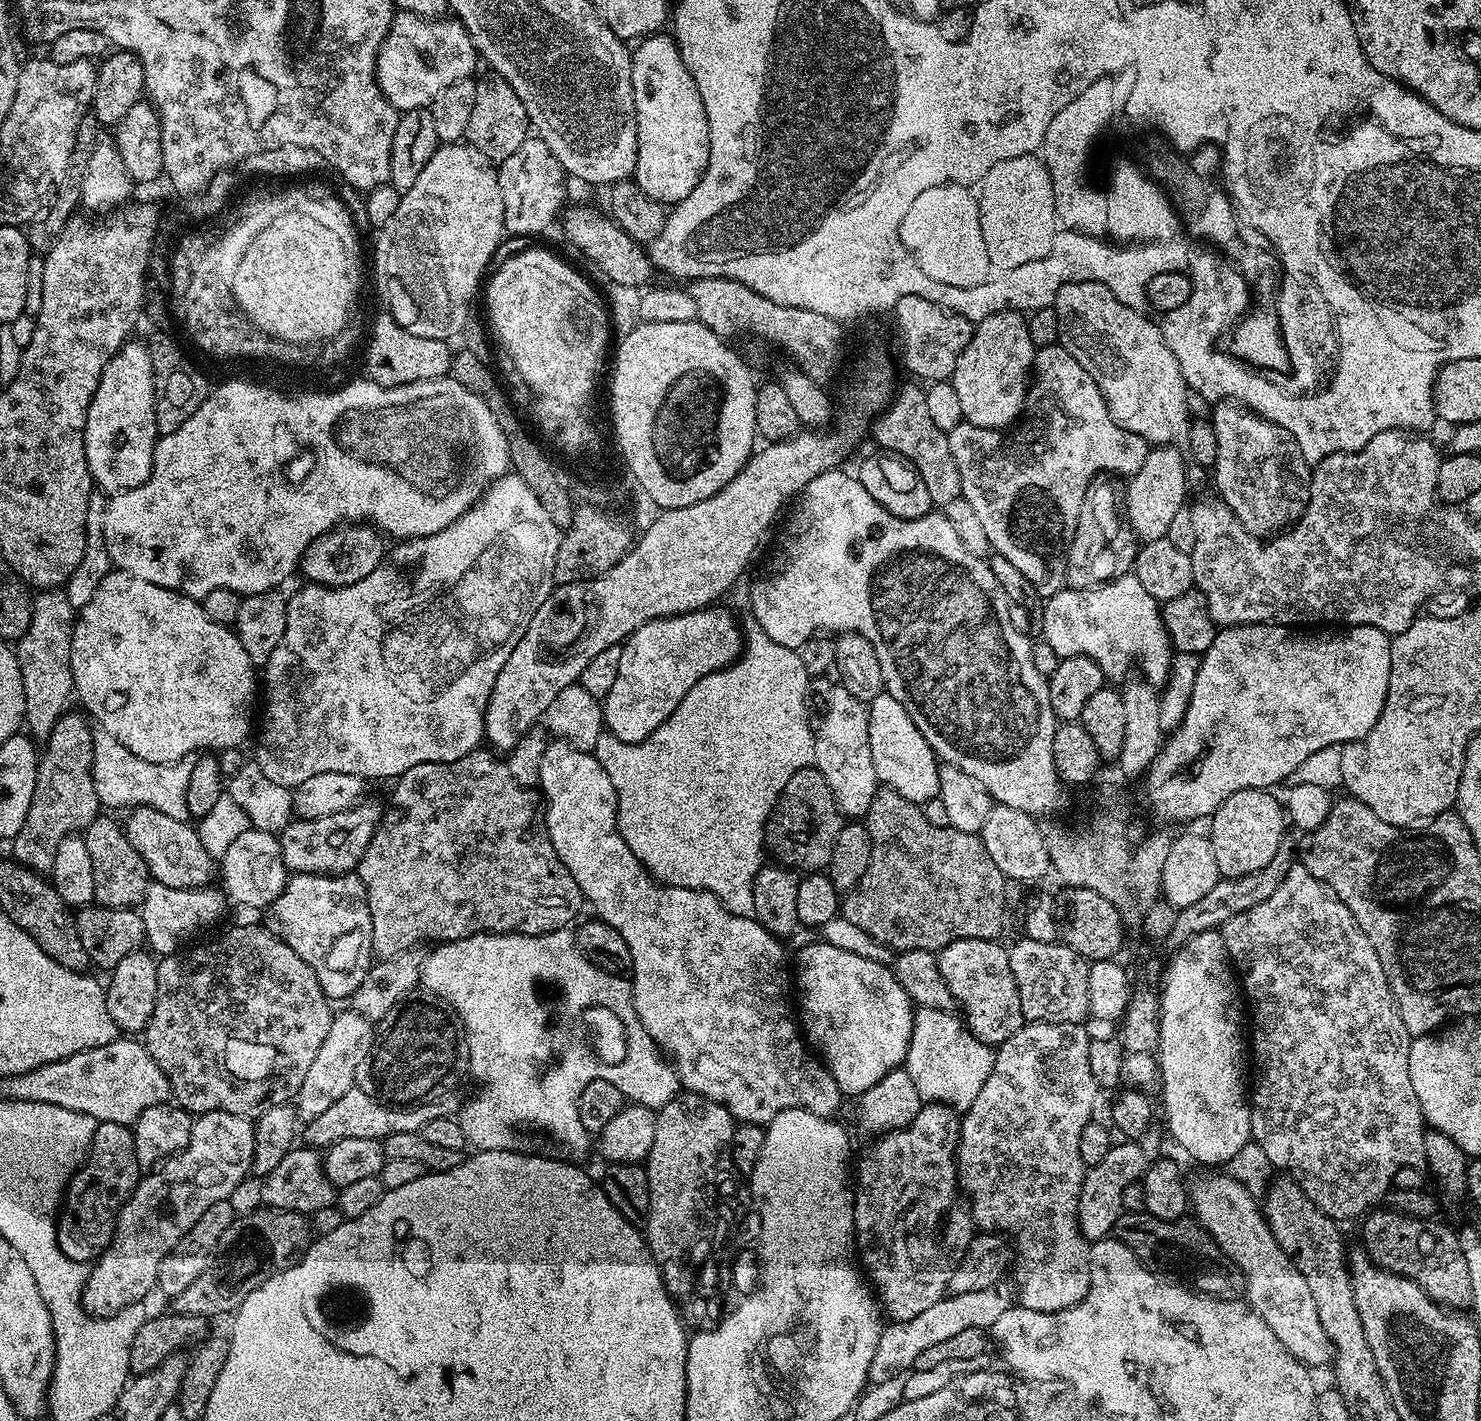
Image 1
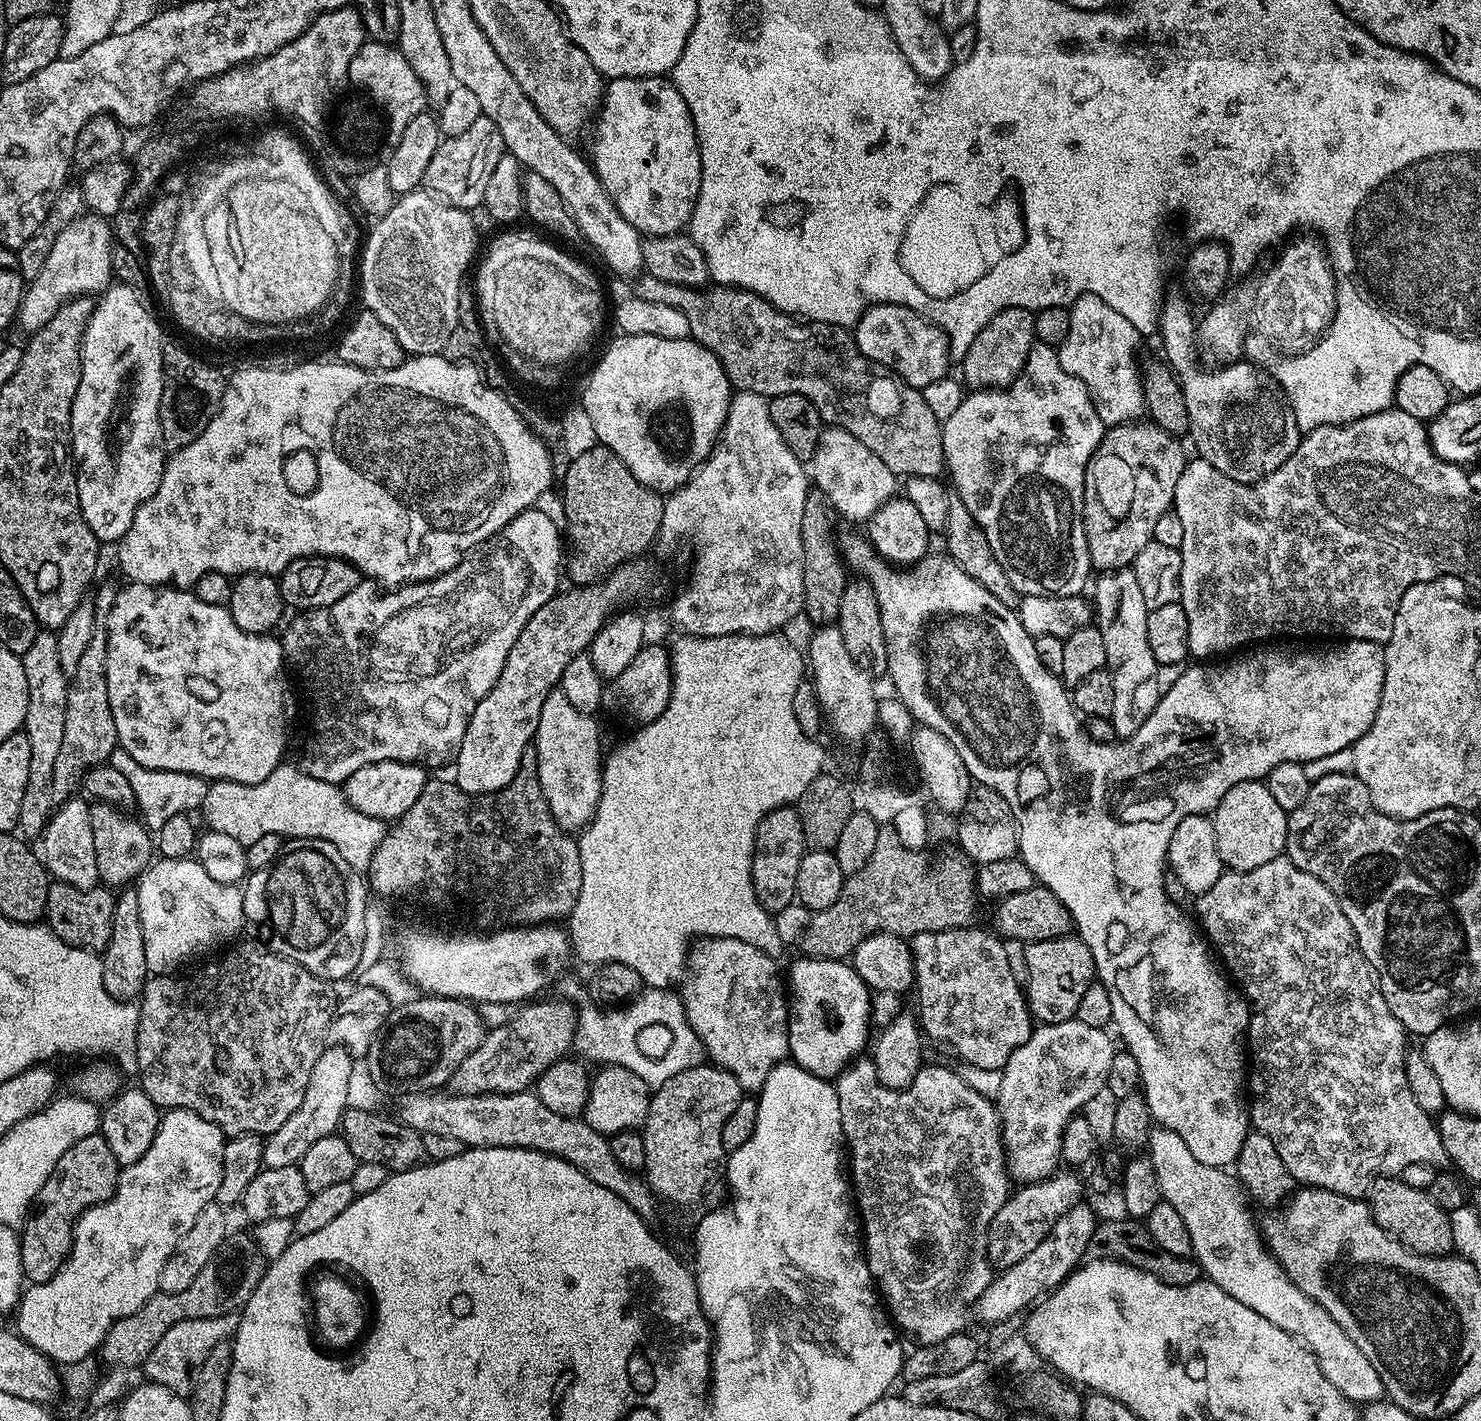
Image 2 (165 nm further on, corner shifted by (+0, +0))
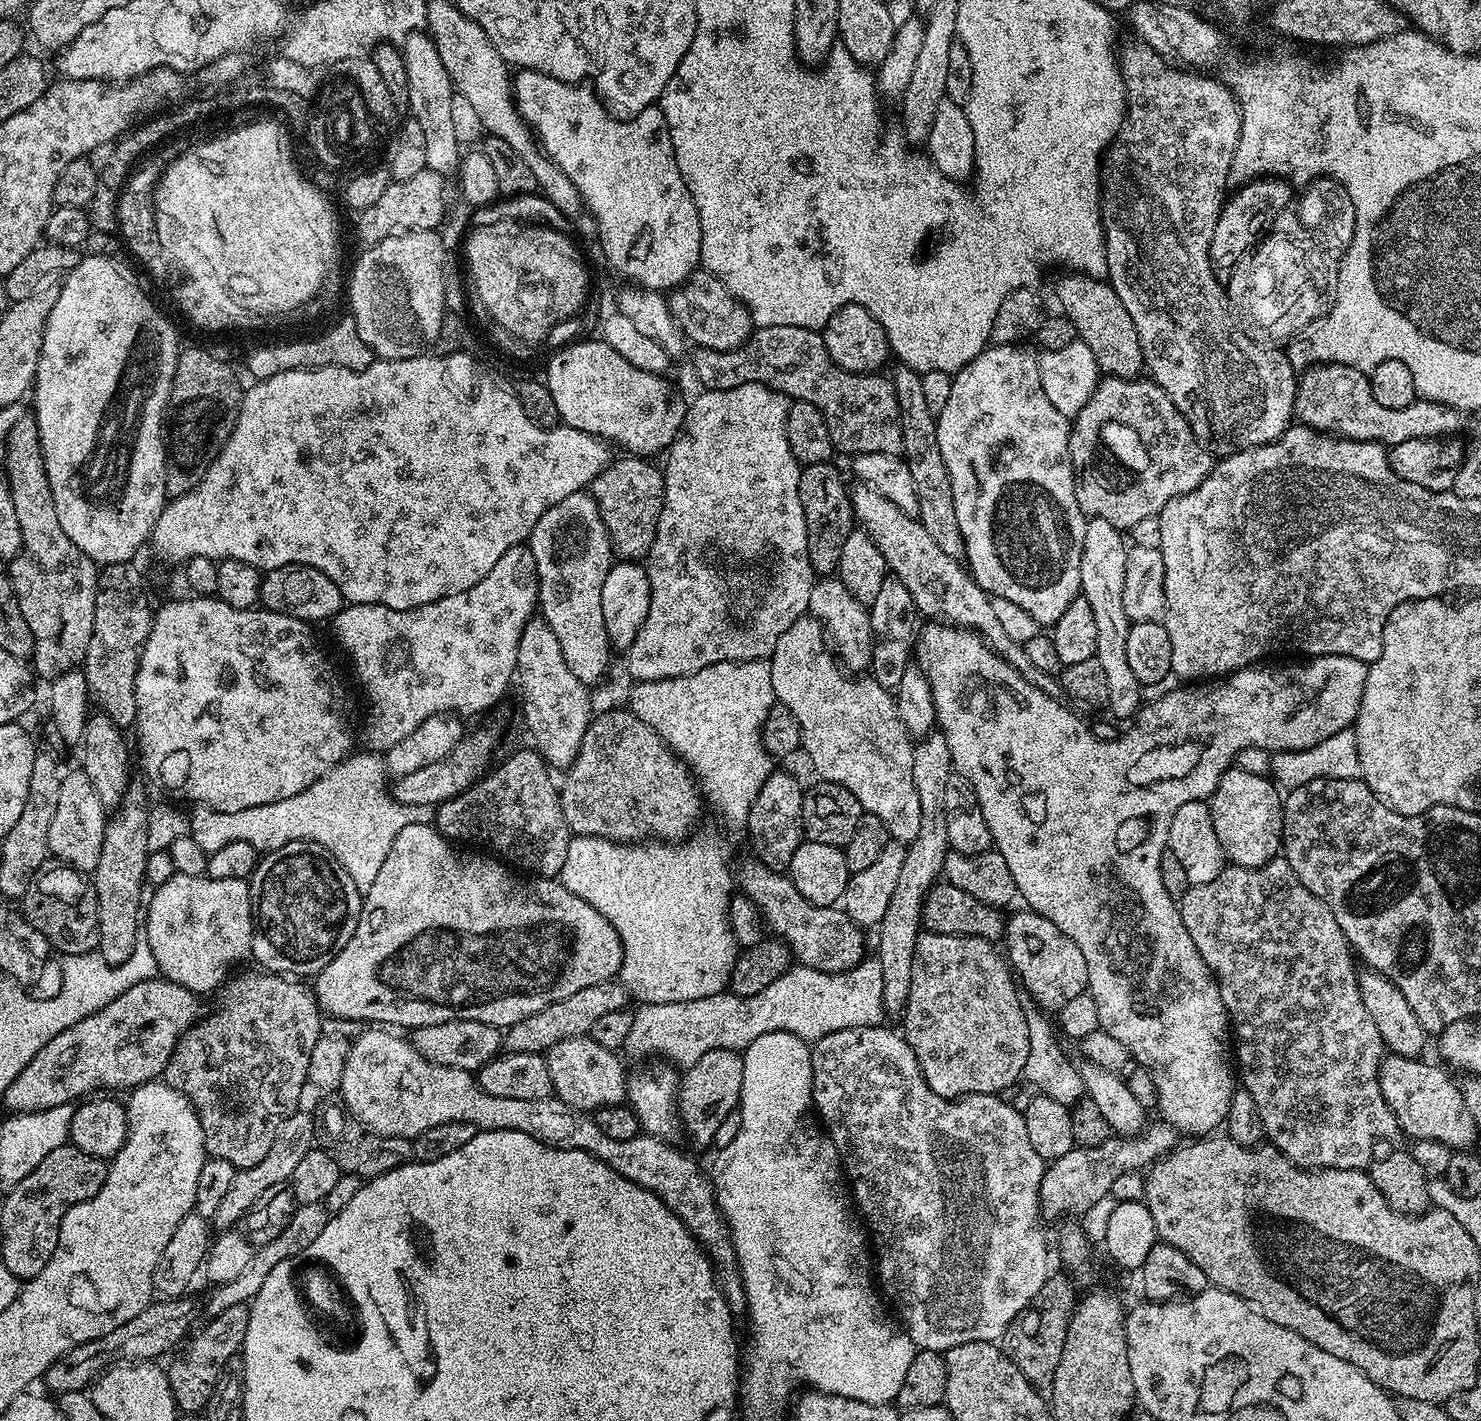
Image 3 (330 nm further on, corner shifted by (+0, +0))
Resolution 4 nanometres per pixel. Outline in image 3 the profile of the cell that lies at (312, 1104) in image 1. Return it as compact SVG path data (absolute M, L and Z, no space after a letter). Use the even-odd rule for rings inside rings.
M297 1110L282 1122L278 1134L274 1134L274 1143L271 1144L266 1158L262 1158L262 1162L258 1162L258 1166L241 1168L237 1171L230 1190L223 1196L222 1202L218 1204L217 1212L210 1219L217 1229L228 1230L239 1225L250 1210L250 1206L254 1206L258 1194L262 1194L262 1190L270 1190L270 1186L279 1184L287 1185L291 1181L298 1162L302 1162L302 1158L306 1158L306 1154L314 1146L315 1140L312 1139L318 1136L317 1121L313 1117L312 1120L304 1113L304 1110Z

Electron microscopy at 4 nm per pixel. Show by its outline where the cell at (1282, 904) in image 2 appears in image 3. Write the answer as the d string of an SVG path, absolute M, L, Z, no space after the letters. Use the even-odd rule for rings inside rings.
M1277 858L1262 868L1226 866L1220 871L1218 878L1214 878L1214 882L1191 885L1185 896L1178 900L1178 907L1186 930L1190 930L1190 938L1194 938L1194 946L1198 946L1198 954L1202 954L1206 966L1216 977L1216 985L1220 987L1222 1002L1228 1011L1230 1028L1234 1033L1234 1056L1238 1061L1238 1072L1239 1075L1240 1072L1244 1075L1242 1088L1250 1094L1250 1098L1254 1098L1254 1106L1258 1106L1258 1115L1262 1117L1267 1143L1273 1144L1283 1156L1290 1158L1290 1162L1294 1162L1300 1168L1367 1169L1377 1151L1376 1143L1387 1136L1397 1135L1398 1127L1390 1106L1386 1106L1386 1098L1382 1098L1380 1089L1380 1063L1384 1060L1386 1049L1378 1034L1378 1026L1374 1026L1370 1013L1366 1011L1366 1005L1362 1002L1360 977L1352 946L1346 934L1342 934L1342 926L1338 926L1338 918L1334 918L1330 906L1326 906L1322 898L1318 898L1310 890L1306 890L1306 886L1302 886L1298 874L1294 874L1288 860Z

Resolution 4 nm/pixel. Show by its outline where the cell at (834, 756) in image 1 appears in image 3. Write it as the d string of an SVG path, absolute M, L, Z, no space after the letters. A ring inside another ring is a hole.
M820 578L810 590L808 612L824 629L837 660L849 673L864 674L872 667L872 613L838 578Z

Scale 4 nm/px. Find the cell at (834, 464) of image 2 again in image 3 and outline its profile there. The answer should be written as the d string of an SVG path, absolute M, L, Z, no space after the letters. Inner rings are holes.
M857 483L855 487L850 492L855 523L868 533L869 538L878 546L878 550L882 550L889 573L900 580L902 586L906 586L906 590L910 590L910 598L916 604L917 613L936 622L954 624L958 628L970 628L980 633L992 651L1016 667L1034 687L1046 694L1059 697L1062 692L1059 679L1038 670L1038 666L1034 666L1034 662L1026 658L1024 645L1014 642L1014 638L1010 638L1006 630L1002 630L997 616L994 615L992 600L987 592L981 590L965 565L957 557L944 553L935 544L934 538L930 538L926 526L922 526L917 517L902 514L902 510L898 510L898 506L890 502L890 498L882 498L882 494L866 487L865 484Z

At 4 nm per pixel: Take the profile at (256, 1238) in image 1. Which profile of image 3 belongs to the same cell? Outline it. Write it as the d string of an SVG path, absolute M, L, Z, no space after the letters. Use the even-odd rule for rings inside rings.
M157 1299L149 1304L146 1310L142 1310L138 1318L130 1318L126 1326L118 1326L118 1330L110 1330L110 1334L86 1342L82 1346L74 1346L74 1350L61 1356L44 1371L42 1384L45 1384L49 1388L47 1391L53 1392L52 1394L83 1392L104 1369L111 1368L113 1364L138 1360L155 1361L160 1358L156 1356L162 1355L163 1352L171 1353L193 1331L192 1323L196 1320L196 1304L188 1299Z

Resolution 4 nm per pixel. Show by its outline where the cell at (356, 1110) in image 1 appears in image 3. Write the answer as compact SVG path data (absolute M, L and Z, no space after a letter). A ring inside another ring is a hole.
M615 979L602 982L598 986L586 986L586 990L578 990L578 994L570 994L570 998L562 998L562 1002L554 1002L538 1010L538 1014L530 1014L530 1018L522 1018L522 1022L512 1025L503 1033L503 1047L510 1052L547 1053L558 1042L588 1036L598 1018L625 1011L627 1004L624 1003L629 1003L629 1000L628 989Z

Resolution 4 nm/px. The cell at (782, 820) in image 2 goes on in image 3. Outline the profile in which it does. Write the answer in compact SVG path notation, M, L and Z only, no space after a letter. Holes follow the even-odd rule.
M776 770L766 778L762 790L758 790L758 798L754 798L754 806L750 806L746 831L752 835L755 859L774 872L787 873L794 850L806 839L802 822L804 793L805 789L800 788L790 773Z

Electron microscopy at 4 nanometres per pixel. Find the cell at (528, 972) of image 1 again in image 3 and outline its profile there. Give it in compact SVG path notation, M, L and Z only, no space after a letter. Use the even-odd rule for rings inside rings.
M865 958L858 966L845 972L823 972L803 966L793 966L784 972L775 982L770 982L766 990L753 996L737 996L731 990L710 994L710 998L698 998L694 1002L666 1002L665 1004L645 1004L637 1007L632 1017L632 1029L626 1045L627 1051L636 1056L665 1056L673 1065L680 1064L681 1069L689 1068L702 1054L710 1050L725 1048L743 1053L744 1049L762 1034L771 1032L789 1032L798 1038L815 1042L834 1034L838 1030L850 1030L862 1026L880 1026L885 1023L884 986L882 984L882 966L879 959Z

